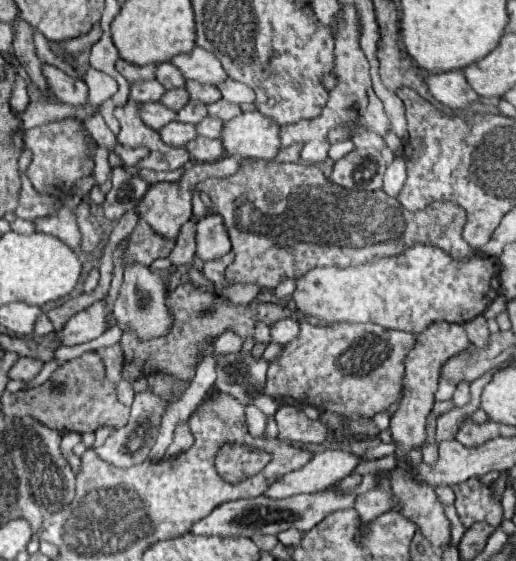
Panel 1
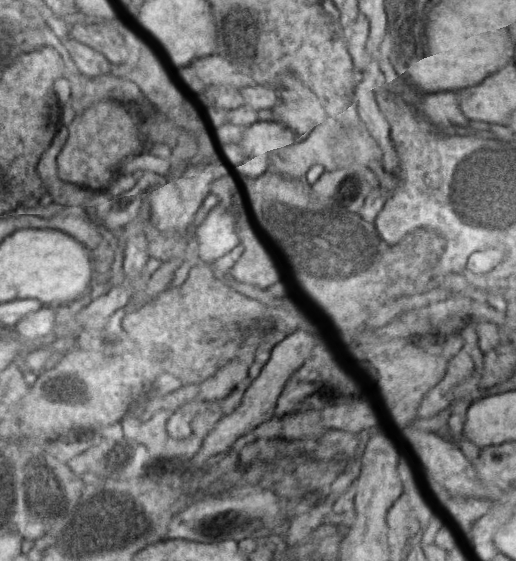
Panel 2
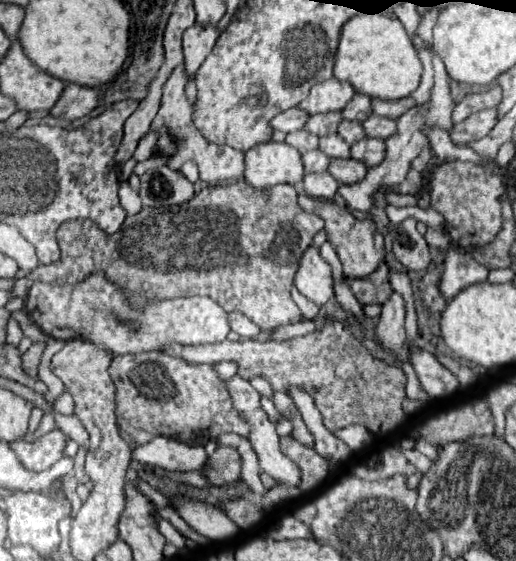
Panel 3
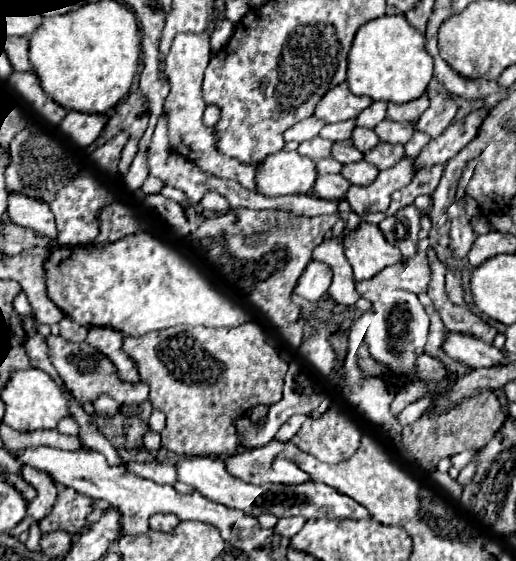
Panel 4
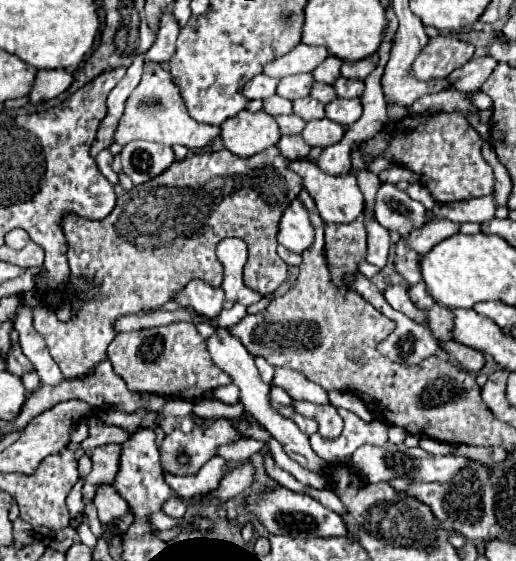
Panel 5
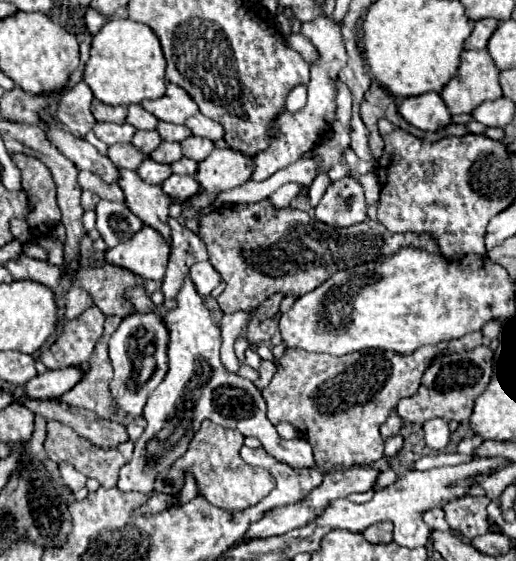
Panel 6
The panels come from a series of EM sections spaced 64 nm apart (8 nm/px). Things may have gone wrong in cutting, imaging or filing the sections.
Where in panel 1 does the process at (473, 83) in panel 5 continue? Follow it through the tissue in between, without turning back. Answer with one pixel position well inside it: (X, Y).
(71, 91)

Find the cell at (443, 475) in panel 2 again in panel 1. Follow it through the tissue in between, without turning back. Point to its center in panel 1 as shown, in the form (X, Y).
(469, 435)

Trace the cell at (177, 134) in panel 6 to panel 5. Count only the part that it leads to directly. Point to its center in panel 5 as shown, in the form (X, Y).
(292, 88)

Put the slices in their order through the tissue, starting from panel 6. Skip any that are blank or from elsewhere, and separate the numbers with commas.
6, 4, 1, 3, 2, 5

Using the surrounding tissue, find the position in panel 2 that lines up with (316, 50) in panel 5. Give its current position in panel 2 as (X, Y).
(208, 59)

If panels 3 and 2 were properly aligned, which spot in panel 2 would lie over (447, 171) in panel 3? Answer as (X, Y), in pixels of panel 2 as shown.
(118, 115)

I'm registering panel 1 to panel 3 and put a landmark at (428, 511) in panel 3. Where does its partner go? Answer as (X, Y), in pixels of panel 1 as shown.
(67, 498)

